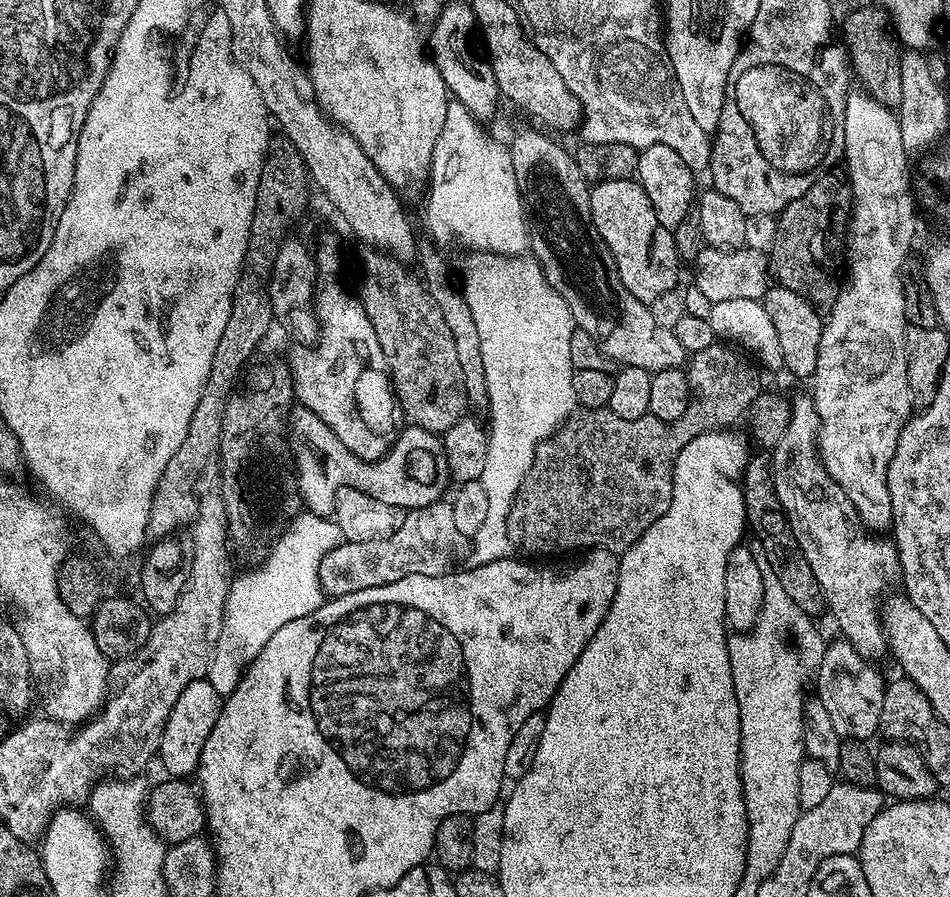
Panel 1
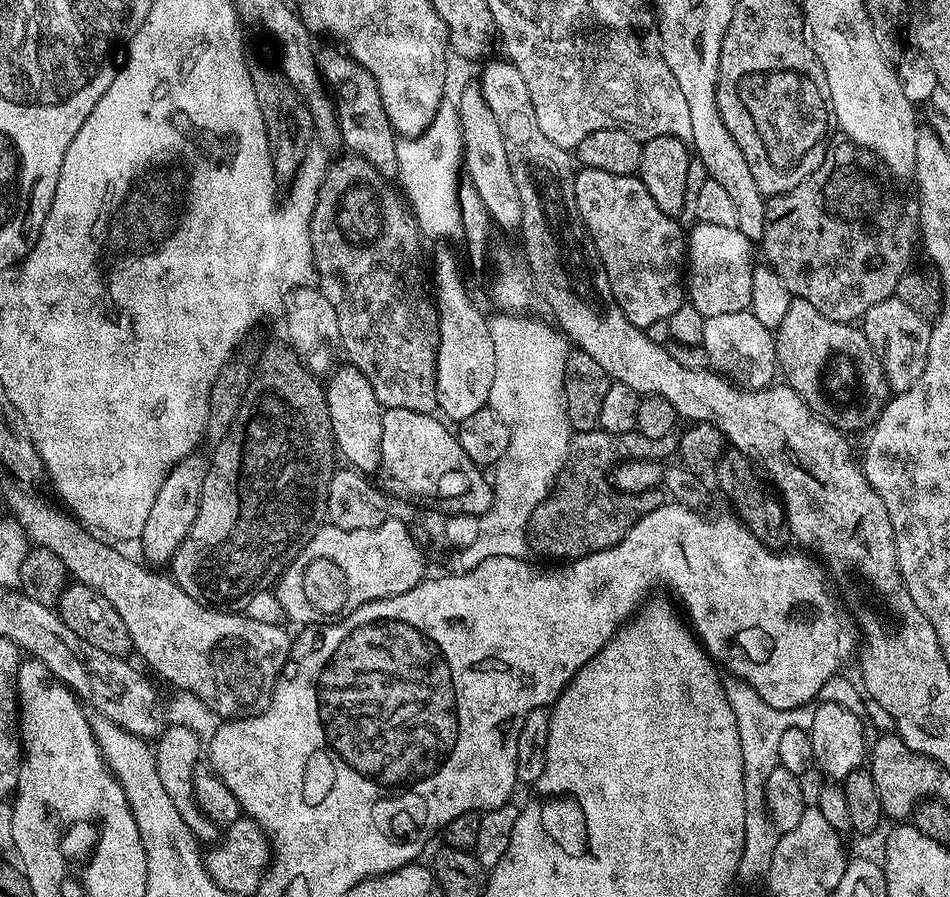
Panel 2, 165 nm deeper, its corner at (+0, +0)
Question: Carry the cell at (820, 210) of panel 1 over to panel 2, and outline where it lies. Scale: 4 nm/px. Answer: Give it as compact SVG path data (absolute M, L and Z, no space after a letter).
M847 138L833 139L823 162L793 189L773 196L764 209L763 259L786 282L793 297L810 302L834 322L852 324L872 306L896 295L898 278L909 271L912 251L918 248L918 224L914 212L896 193L894 177L887 165L869 148Z

